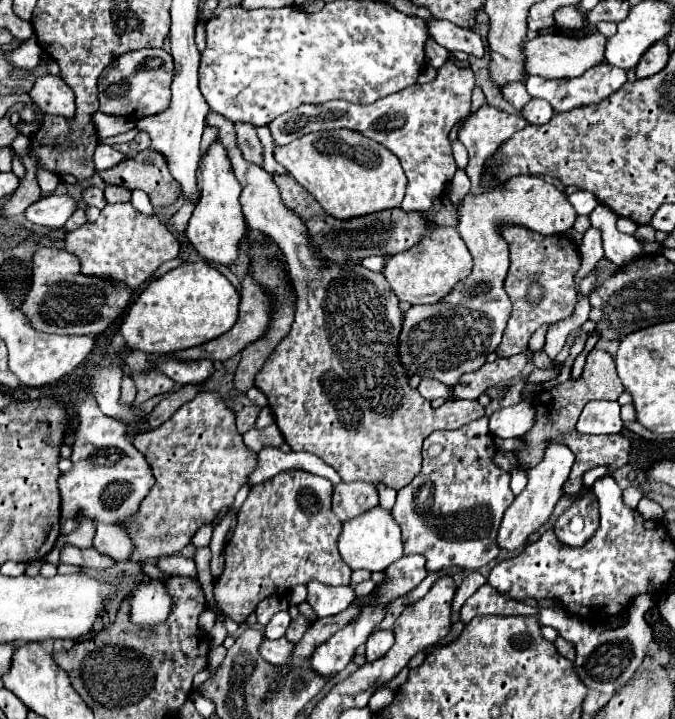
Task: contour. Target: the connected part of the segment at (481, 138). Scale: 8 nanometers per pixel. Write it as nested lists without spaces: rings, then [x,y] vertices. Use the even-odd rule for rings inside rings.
[[[485,105],[473,117],[469,117],[469,121],[459,129],[459,139],[465,145],[465,149],[469,151],[469,165],[465,167],[465,171],[467,171],[469,179],[471,179],[471,193],[481,193],[483,191],[479,181],[481,181],[485,161],[493,155],[493,151],[497,151],[497,147],[501,143],[505,143],[513,133],[521,131],[525,125],[527,125],[525,119],[521,119],[517,115],[509,115],[509,113],[505,113],[501,109],[495,109],[491,105]]]

